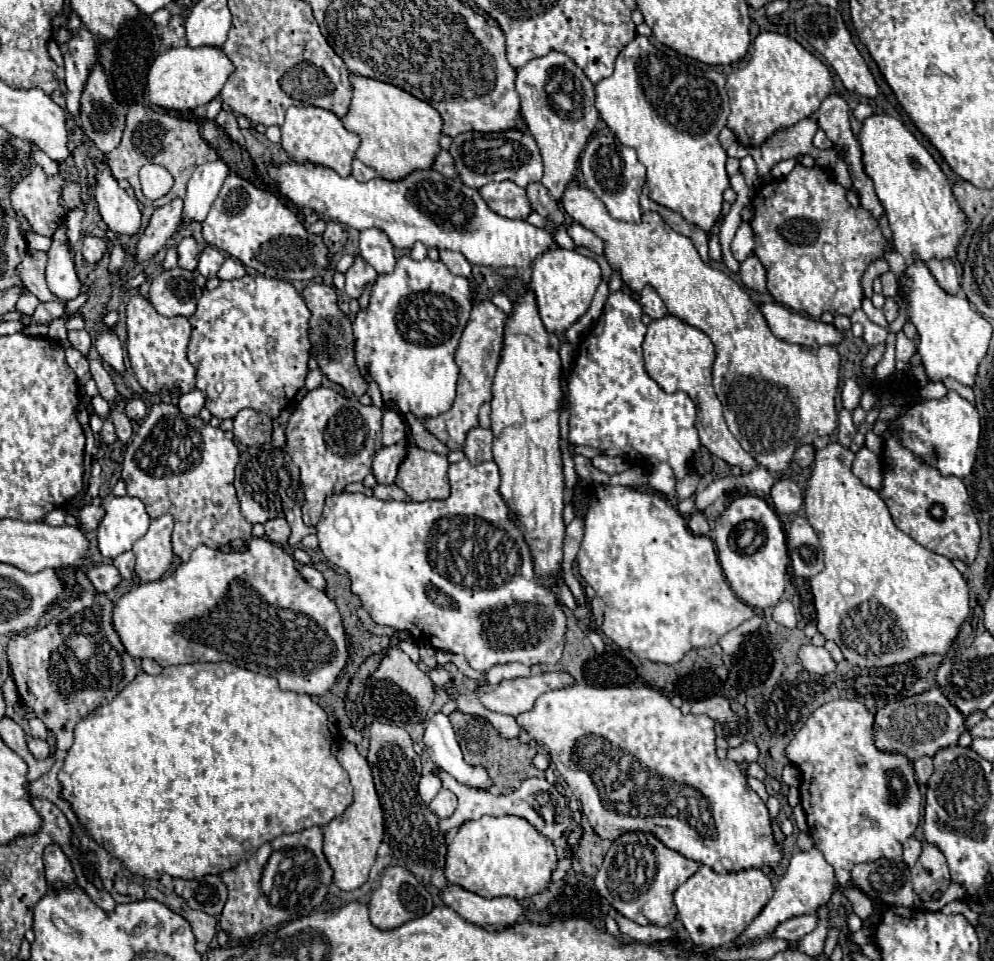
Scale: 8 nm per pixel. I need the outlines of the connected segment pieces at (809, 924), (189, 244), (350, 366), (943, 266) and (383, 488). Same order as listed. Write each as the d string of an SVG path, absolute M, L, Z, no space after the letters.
M801 915L787 919L775 927L775 931L769 935L769 939L785 939L785 941L797 941L811 933L817 927L817 917L815 915Z
M183 239L177 247L177 253L179 253L179 267L181 269L189 269L191 273L197 271L199 249L197 249L197 243L193 239Z
M323 283L309 285L301 291L309 311L311 311L311 353L317 357L319 369L323 375L327 375L333 383L341 385L345 391L361 397L367 391L367 383L361 379L361 373L355 363L355 347L353 347L353 331L351 331L351 321L347 319L345 313L339 311L337 307L337 293L333 287L327 287Z
M929 259L927 267L947 293L959 293L959 273L955 259Z
M377 485L373 489L373 497L381 499L381 501L407 501L405 491L399 489L397 485Z

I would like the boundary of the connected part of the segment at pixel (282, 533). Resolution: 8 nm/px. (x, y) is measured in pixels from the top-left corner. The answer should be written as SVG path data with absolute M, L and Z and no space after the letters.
M283 517L269 519L269 521L265 523L265 537L267 537L269 541L273 541L273 543L287 545L289 533L291 533L291 527L289 527L289 523L287 523Z

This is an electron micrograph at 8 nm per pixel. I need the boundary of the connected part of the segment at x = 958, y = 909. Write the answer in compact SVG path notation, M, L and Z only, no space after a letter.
M951 901L951 903L947 903L941 911L943 911L943 913L963 913L973 925L977 925L977 915L967 907L965 901Z

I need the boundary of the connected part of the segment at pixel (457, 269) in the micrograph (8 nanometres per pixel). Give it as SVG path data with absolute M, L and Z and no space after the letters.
M439 251L439 257L441 257L441 261L447 265L447 269L453 275L461 275L461 277L471 279L471 263L461 253L455 253L455 251Z

